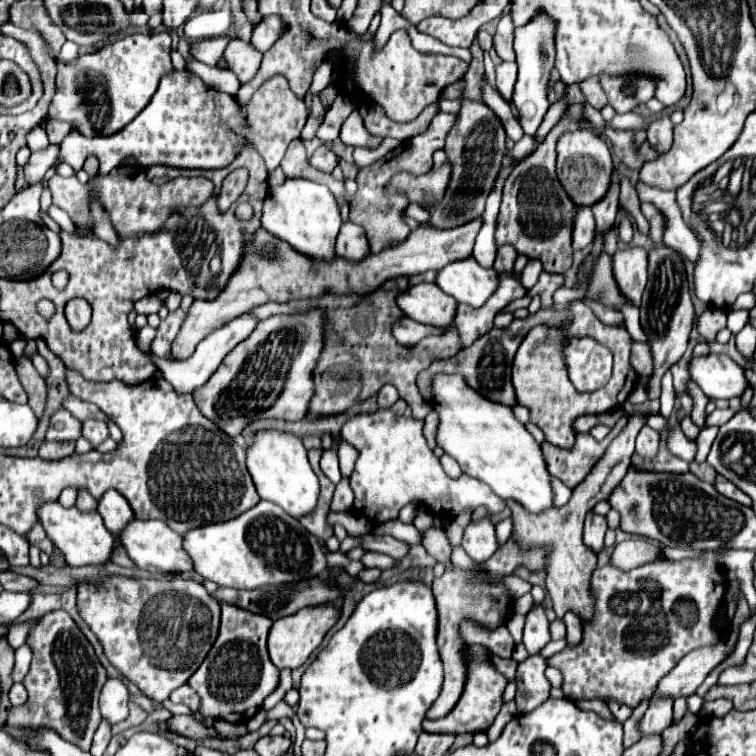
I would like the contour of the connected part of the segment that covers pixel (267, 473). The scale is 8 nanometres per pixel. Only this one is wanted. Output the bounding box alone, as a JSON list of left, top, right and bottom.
[246,431,320,519]

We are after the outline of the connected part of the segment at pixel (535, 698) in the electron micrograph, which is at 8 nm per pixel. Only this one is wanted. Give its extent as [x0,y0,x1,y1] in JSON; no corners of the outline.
[516,655,550,713]

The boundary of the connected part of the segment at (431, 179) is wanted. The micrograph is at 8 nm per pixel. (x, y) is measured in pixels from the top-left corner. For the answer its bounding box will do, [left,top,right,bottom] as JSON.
[392,150,448,207]

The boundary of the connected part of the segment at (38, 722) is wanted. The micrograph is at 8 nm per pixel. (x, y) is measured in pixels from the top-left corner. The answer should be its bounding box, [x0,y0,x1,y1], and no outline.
[8,609,106,751]

